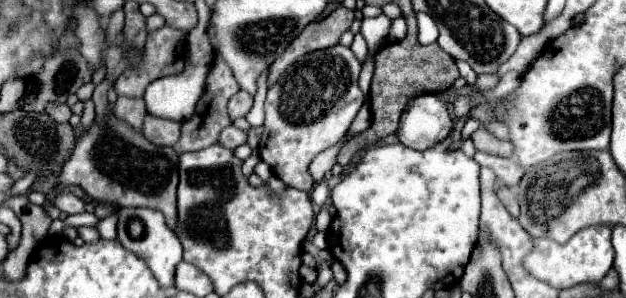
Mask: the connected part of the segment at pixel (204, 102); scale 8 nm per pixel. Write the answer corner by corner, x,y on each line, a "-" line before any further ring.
216,57
214,63
212,63
212,71
210,71
210,75
208,75
206,91
204,91
200,103
196,105
196,115
192,117
190,123
184,123
184,125
182,125
182,137
180,137
180,141
176,143
176,147
174,147
174,151
176,151
178,155
180,155
180,153
186,153
186,151
200,151
200,149
204,149
204,147
208,147
208,145
212,145
212,143
218,141
220,131
232,123
230,117
228,117
226,105
228,105
228,99
230,99
236,91
240,91
240,87
238,87
238,83
236,83
236,79
232,77
232,71
228,69
228,65
226,65
220,57

